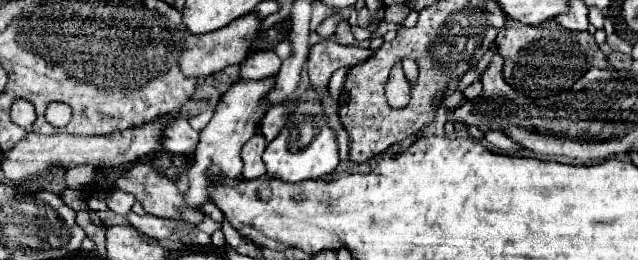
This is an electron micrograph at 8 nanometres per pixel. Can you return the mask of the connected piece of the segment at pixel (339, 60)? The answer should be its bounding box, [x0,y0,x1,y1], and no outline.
[309,41,373,161]

